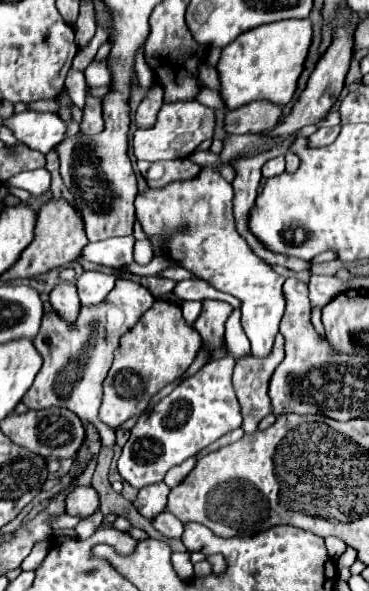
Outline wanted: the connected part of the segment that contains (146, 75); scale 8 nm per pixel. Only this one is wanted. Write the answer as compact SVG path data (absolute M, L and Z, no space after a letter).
M140 47L136 54L135 71L139 86L149 88L155 80L153 71L148 67L144 59L144 47Z

